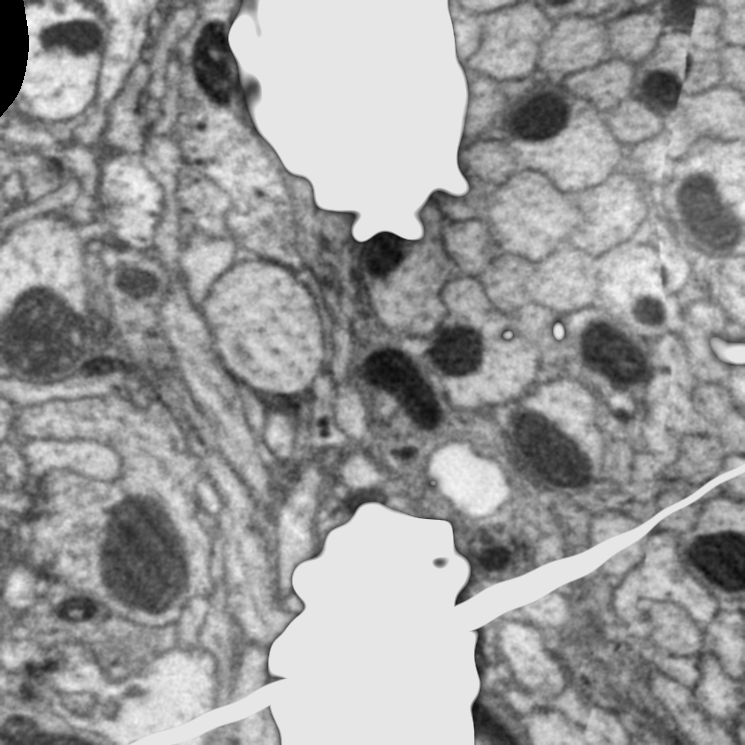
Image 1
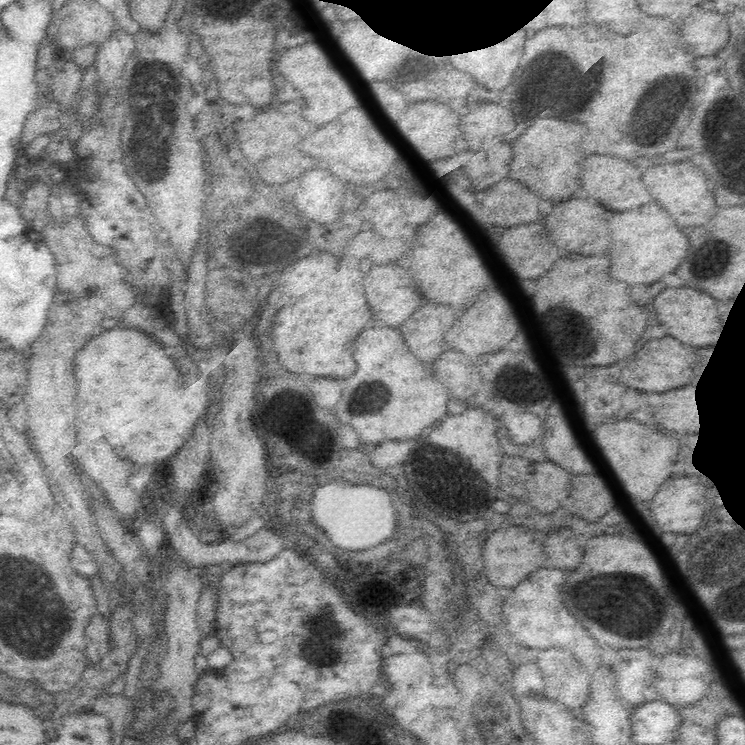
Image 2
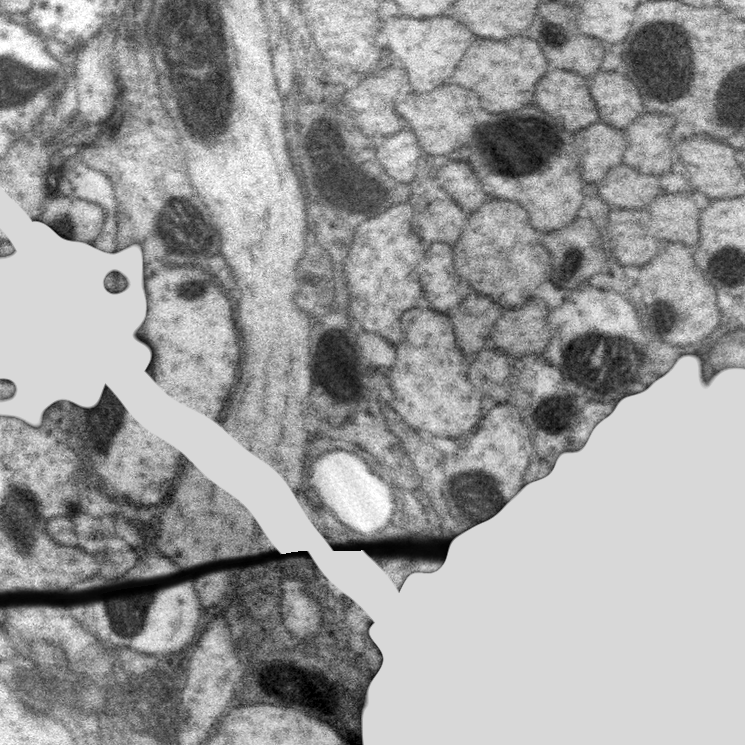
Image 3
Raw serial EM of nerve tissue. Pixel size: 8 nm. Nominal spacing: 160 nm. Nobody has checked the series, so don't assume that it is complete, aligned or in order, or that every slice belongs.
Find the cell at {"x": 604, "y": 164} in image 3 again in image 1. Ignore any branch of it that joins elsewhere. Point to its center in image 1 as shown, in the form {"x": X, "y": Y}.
{"x": 610, "y": 83}

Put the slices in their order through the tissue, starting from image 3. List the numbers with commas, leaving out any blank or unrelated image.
3, 2, 1

